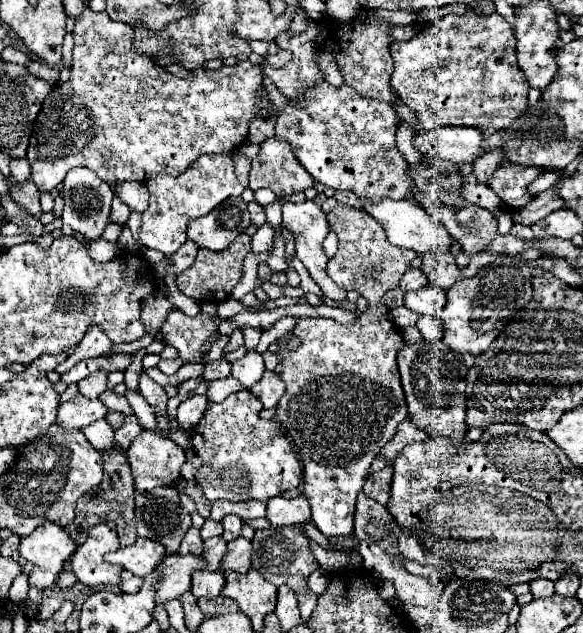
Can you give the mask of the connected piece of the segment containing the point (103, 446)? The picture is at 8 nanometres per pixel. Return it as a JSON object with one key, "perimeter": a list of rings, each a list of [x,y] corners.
{"perimeter":[[[98,419],[92,425],[84,427],[84,435],[100,453],[108,451],[108,449],[118,449],[118,445],[114,441],[114,431],[110,429],[110,425],[104,419]]]}

